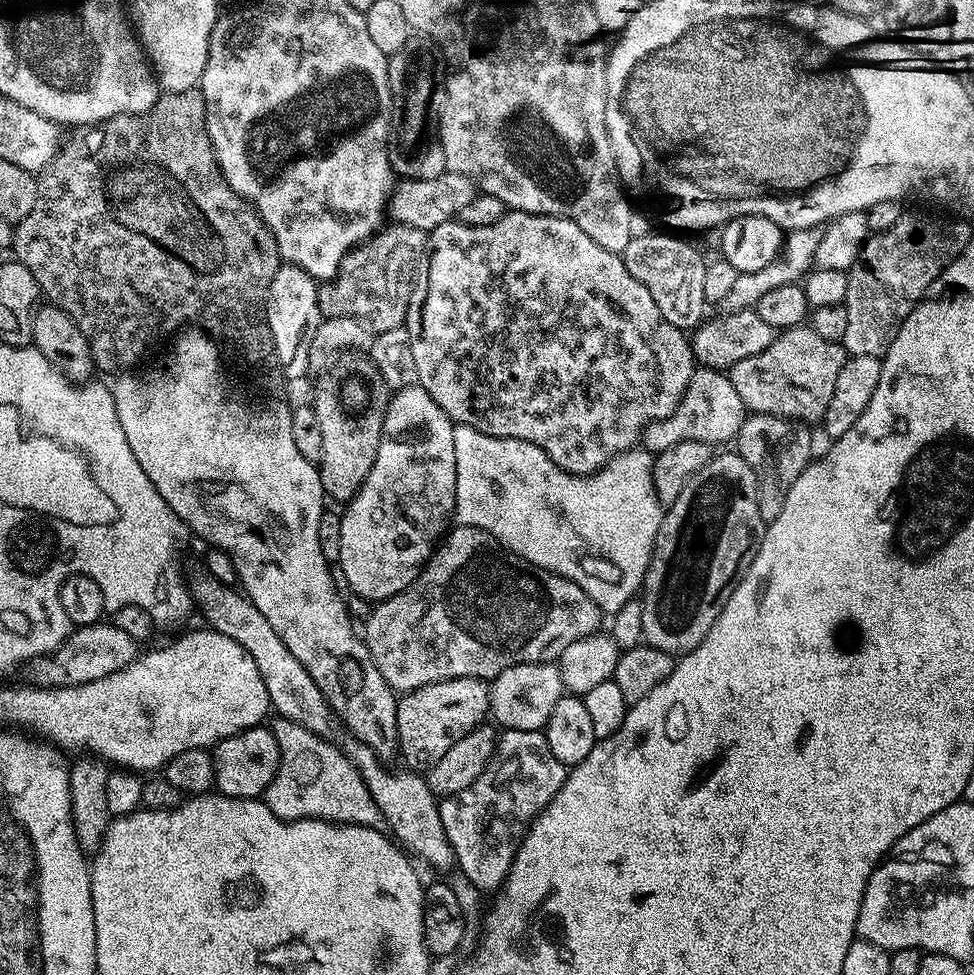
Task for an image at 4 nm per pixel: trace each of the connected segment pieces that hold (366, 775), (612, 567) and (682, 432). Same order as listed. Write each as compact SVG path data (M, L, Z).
M207 572L196 575L188 585L193 601L198 608L201 605L203 614L210 620L209 627L238 642L254 658L273 711L277 711L279 717L296 721L312 733L338 744L341 752L355 765L366 782L375 804L379 806L383 823L388 824L393 832L391 835L417 861L425 860L432 868L453 867L456 864L456 855L444 833L438 798L428 789L425 777L415 770L388 770L388 766L376 752L356 736L345 734L334 721L334 714L317 684L306 674L305 668L294 658L294 654L290 653L282 638L278 637L274 626L271 626L262 612L243 593L218 582Z
M457 424L454 427L454 462L456 463L456 511L454 520L457 525L465 524L474 526L478 530L486 530L496 539L496 543L502 548L520 556L526 562L538 566L542 570L550 570L562 578L572 580L601 610L615 610L626 606L626 602L637 595L638 586L643 585L644 576L648 573L648 563L652 561L652 547L656 541L656 535L660 529L660 520L664 516L665 509L661 504L648 502L648 484L646 480L652 477L652 466L646 466L646 460L623 460L621 456L615 456L604 468L599 468L590 476L571 476L569 472L563 472L547 454L538 446L530 442L522 442L514 438L498 438L490 434L482 434L465 424Z
M700 366L693 371L674 414L645 426L642 444L653 454L670 450L670 446L687 440L719 446L727 440L735 441L739 437L744 428L745 415L744 403L742 398L738 398L738 390L734 390L731 375L725 374L719 368Z

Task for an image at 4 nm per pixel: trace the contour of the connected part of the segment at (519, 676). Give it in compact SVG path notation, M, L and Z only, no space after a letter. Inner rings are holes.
M555 663L515 664L491 681L488 689L490 716L501 729L541 731L554 710L554 702L565 695L559 667Z

